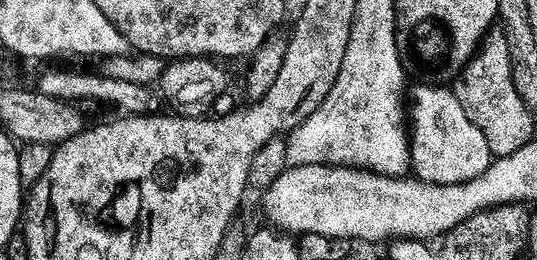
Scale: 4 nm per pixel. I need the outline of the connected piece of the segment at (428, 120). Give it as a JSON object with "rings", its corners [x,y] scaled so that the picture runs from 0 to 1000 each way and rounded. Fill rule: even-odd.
{"rings":[[[842,358],[806,362],[799,377],[799,400],[788,392],[769,438],[769,485],[765,477],[765,635],[771,681],[791,708],[803,712],[855,712],[886,692],[896,669],[909,658],[918,627],[914,581],[901,519],[886,488],[872,473],[864,450],[851,377]]]}

